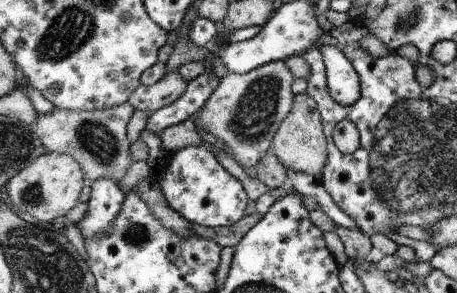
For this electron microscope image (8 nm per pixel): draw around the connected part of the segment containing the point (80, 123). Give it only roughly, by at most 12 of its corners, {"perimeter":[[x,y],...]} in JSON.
{"perimeter":[[129,102],[55,109],[31,125],[49,153],[72,155],[89,184],[131,168]]}

